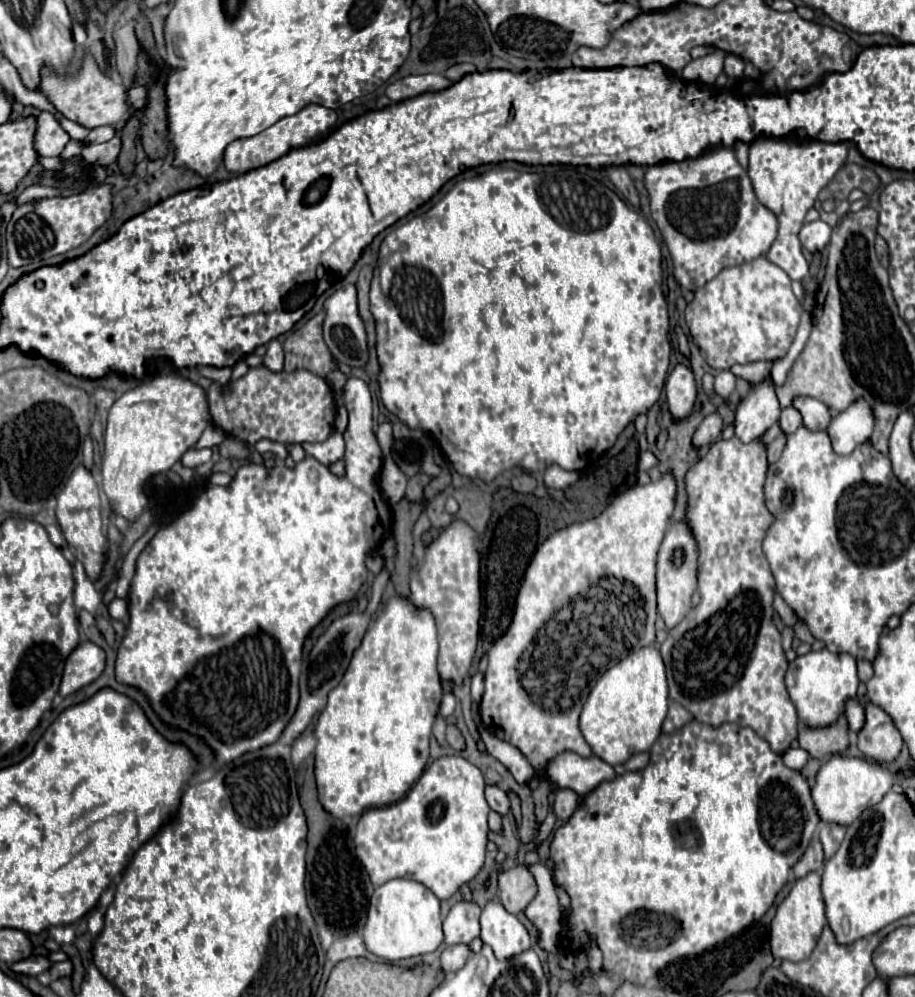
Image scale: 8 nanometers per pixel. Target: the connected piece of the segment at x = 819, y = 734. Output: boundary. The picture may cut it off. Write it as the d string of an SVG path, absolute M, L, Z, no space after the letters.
M839 715L837 721L827 727L799 727L799 747L815 759L825 759L829 755L841 753L847 749L847 745L849 731L843 715Z

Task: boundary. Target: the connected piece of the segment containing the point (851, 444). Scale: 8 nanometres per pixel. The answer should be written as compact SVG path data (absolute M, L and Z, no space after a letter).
M853 401L845 411L831 419L831 427L827 429L833 449L839 455L851 453L857 445L869 441L875 427L873 409L867 401Z

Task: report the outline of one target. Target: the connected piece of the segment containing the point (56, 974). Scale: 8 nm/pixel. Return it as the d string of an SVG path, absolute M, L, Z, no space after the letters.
M63 961L63 963L53 963L53 967L49 969L53 979L61 979L61 977L71 977L73 973L73 963L71 961Z

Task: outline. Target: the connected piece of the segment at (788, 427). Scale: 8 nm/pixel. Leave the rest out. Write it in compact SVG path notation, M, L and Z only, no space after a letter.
M799 413L799 415L781 415L779 423L781 423L781 429L783 429L787 435L791 435L799 425L803 425L803 417L801 417L801 413Z

